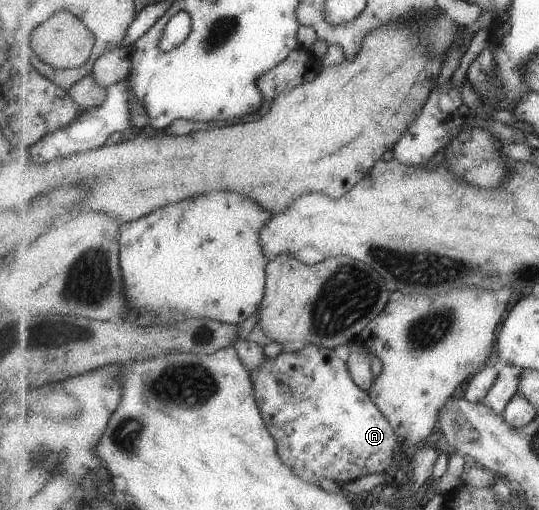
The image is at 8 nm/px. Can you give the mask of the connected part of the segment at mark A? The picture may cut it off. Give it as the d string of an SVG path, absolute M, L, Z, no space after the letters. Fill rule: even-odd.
M311 344L296 352L284 349L274 359L267 358L261 367L254 369L252 378L259 407L262 408L270 433L278 441L284 463L303 479L312 484L333 479L342 485L371 473L382 473L387 481L395 477L399 469L399 463L395 464L395 453L407 450L392 421L375 403L370 392L355 381L350 364L337 355L335 348Z

